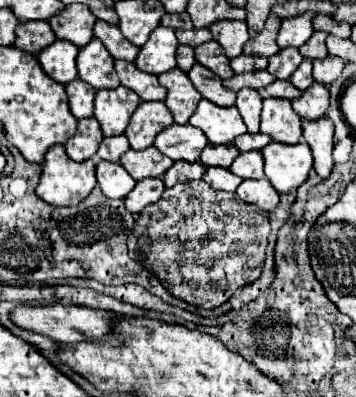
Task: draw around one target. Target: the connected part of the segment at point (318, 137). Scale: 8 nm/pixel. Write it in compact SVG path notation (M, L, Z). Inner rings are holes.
M321 117L315 121L303 119L303 137L313 151L313 169L321 179L327 179L333 169L333 121L329 117Z

